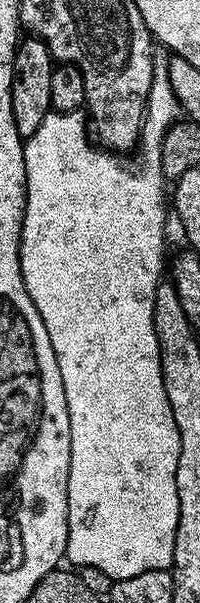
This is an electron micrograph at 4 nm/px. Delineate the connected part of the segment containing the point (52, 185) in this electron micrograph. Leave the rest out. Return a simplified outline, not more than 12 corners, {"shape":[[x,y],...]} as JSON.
{"shape":[[153,59],[133,162],[87,117],[24,142],[21,274],[71,419],[67,547],[169,569]]}

